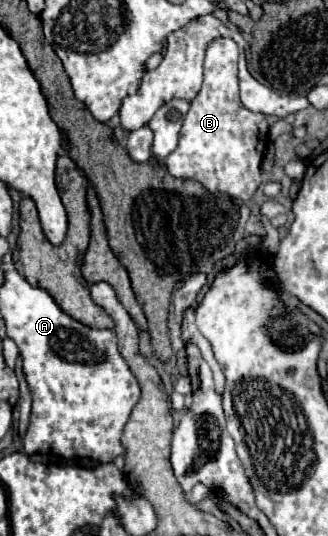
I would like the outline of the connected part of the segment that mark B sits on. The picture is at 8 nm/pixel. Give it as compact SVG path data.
M229 38L215 40L205 54L205 80L185 116L179 146L165 160L177 178L195 178L209 192L225 192L243 202L251 200L261 184L261 160L269 124L261 112L247 110L239 100L237 44Z

